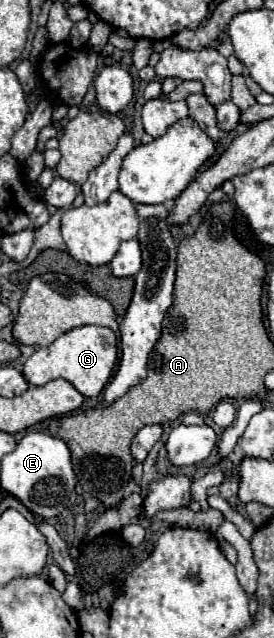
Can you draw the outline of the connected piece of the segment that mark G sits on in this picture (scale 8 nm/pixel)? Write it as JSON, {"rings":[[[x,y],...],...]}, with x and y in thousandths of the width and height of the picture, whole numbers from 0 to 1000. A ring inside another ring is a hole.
{"rings":[[[303,509],[230,522],[186,541],[135,547],[84,572],[84,588],[113,603],[164,603],[193,594],[245,594],[296,619],[354,622],[398,597],[427,569],[427,528],[391,513]]]}

